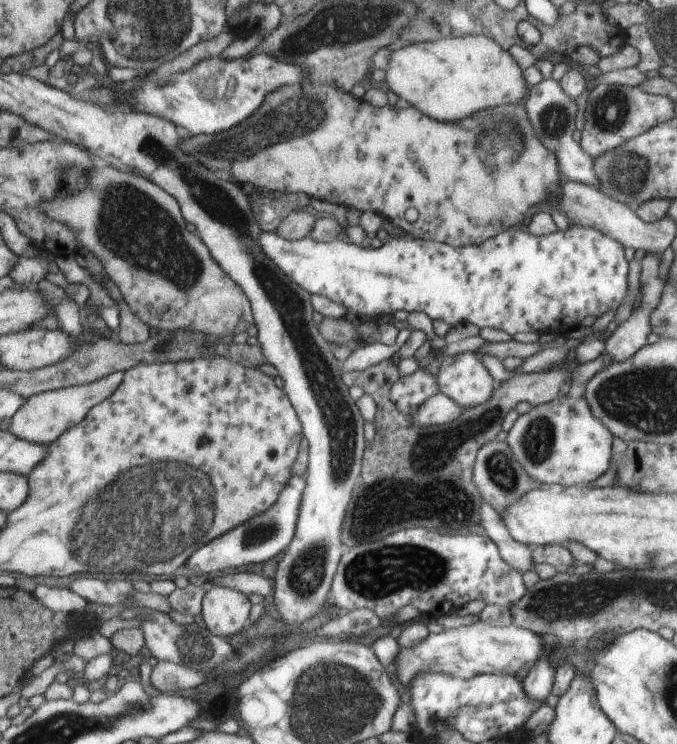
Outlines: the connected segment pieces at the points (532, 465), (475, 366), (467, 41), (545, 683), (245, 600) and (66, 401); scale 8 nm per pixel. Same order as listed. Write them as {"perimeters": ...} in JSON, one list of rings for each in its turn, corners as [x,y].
{"perimeters":[[[[562,395],[545,404],[533,405],[527,414],[515,417],[505,442],[523,471],[539,486],[587,485],[603,475],[610,466],[611,434],[598,419],[594,418],[583,396],[571,399]]],[[[471,351],[441,358],[435,378],[438,392],[465,409],[482,405],[493,393],[491,376]]],[[[484,34],[419,41],[391,52],[382,87],[441,122],[462,121],[483,109],[515,105],[528,92],[513,58]]],[[[548,653],[542,655],[529,669],[529,673],[524,678],[524,696],[533,703],[544,703],[550,690],[553,688],[554,670],[548,664]]],[[[214,586],[206,593],[202,606],[208,630],[223,638],[246,628],[245,622],[251,614],[251,600],[247,595],[221,586]]],[[[118,371],[105,379],[87,384],[74,385],[31,396],[11,420],[10,432],[19,439],[49,446],[71,428],[78,426],[88,413],[100,403],[108,400],[122,386],[125,371]]]]}

